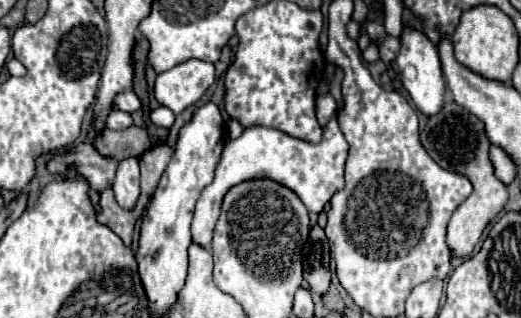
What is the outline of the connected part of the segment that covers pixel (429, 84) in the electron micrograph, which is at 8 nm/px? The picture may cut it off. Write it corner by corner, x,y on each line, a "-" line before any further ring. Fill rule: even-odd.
403,32
401,36
401,50
397,54
395,60
399,74
401,74
401,82
405,86
405,90
409,92
409,98
413,100
413,104
417,106
419,112
423,112
425,116
435,116
439,114
439,110
445,104
445,78
441,72
441,60
437,54
435,44
423,34
423,32

